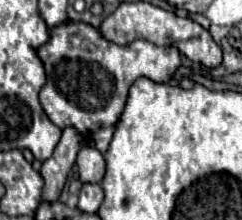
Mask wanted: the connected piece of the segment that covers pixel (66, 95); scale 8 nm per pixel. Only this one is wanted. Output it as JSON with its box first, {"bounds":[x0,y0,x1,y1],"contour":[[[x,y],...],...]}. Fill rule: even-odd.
{"bounds":[39,21,181,137],"contour":[[[73,21],[51,29],[51,39],[39,47],[39,57],[47,73],[47,83],[39,93],[47,117],[61,129],[73,125],[83,137],[117,123],[135,79],[149,77],[155,83],[167,83],[181,65],[181,55],[175,47],[157,47],[145,39],[117,45],[107,41],[99,29]]]}

